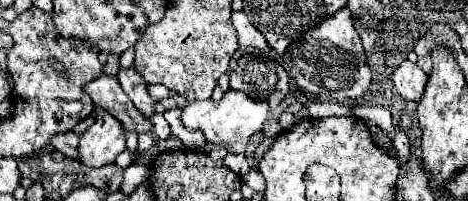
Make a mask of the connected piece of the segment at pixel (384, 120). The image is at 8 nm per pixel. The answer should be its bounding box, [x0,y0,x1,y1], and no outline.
[351,106,395,136]

